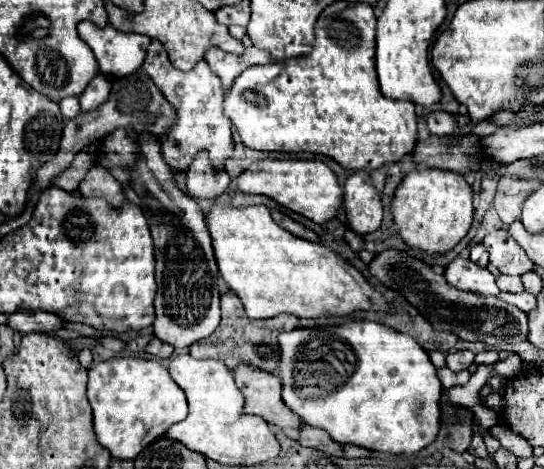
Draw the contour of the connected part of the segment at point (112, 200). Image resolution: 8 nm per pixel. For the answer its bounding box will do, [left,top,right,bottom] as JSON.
[80,165,126,207]

